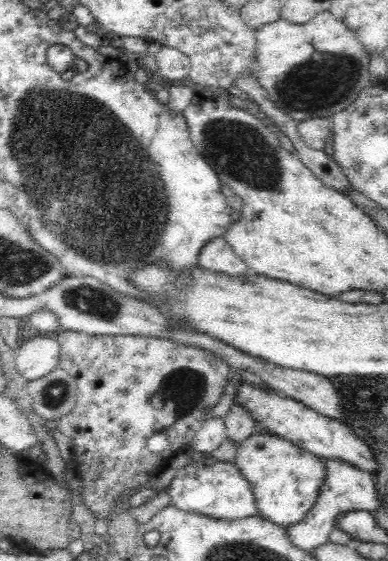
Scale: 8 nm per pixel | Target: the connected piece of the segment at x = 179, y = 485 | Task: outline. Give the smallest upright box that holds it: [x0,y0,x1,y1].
[166,454,257,521]

